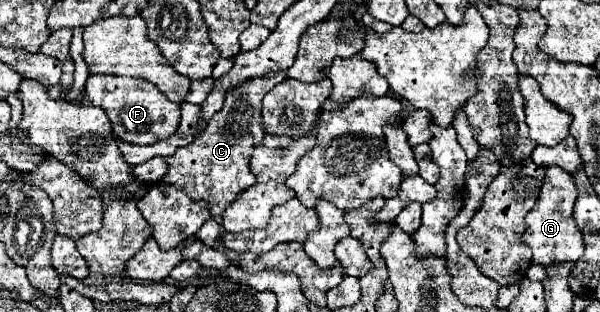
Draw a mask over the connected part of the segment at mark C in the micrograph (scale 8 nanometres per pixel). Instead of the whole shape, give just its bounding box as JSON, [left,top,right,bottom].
[163,69,287,217]

